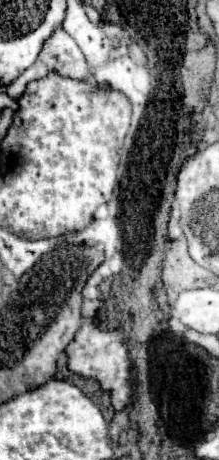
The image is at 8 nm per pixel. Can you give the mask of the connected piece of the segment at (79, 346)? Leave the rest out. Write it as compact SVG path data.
M84 319L74 341L66 347L68 369L78 375L84 375L84 377L98 379L102 389L110 391L112 405L116 411L128 407L130 395L132 395L130 359L128 359L128 349L124 345L124 339L126 339L126 335L122 331L102 331L102 329L98 329L98 325L92 319Z

